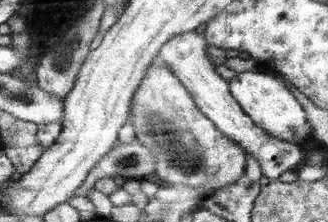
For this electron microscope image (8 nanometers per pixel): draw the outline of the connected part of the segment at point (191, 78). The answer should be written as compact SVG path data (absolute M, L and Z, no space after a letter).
M193 31L172 38L161 49L160 59L174 70L177 77L181 77L181 80L188 86L188 89L192 92L192 95L195 97L197 104L202 108L203 112L207 113L229 138L233 138L235 142L239 142L239 145L244 146L249 154L259 160L265 176L270 179L273 178L273 180L279 180L285 172L289 172L289 170L296 172L303 165L305 162L305 148L297 143L291 143L281 140L281 138L271 137L269 132L264 128L261 128L253 120L253 117L249 116L249 113L243 108L243 105L233 94L231 81L220 73L220 70L218 69L219 64L212 59L210 44L204 33Z

